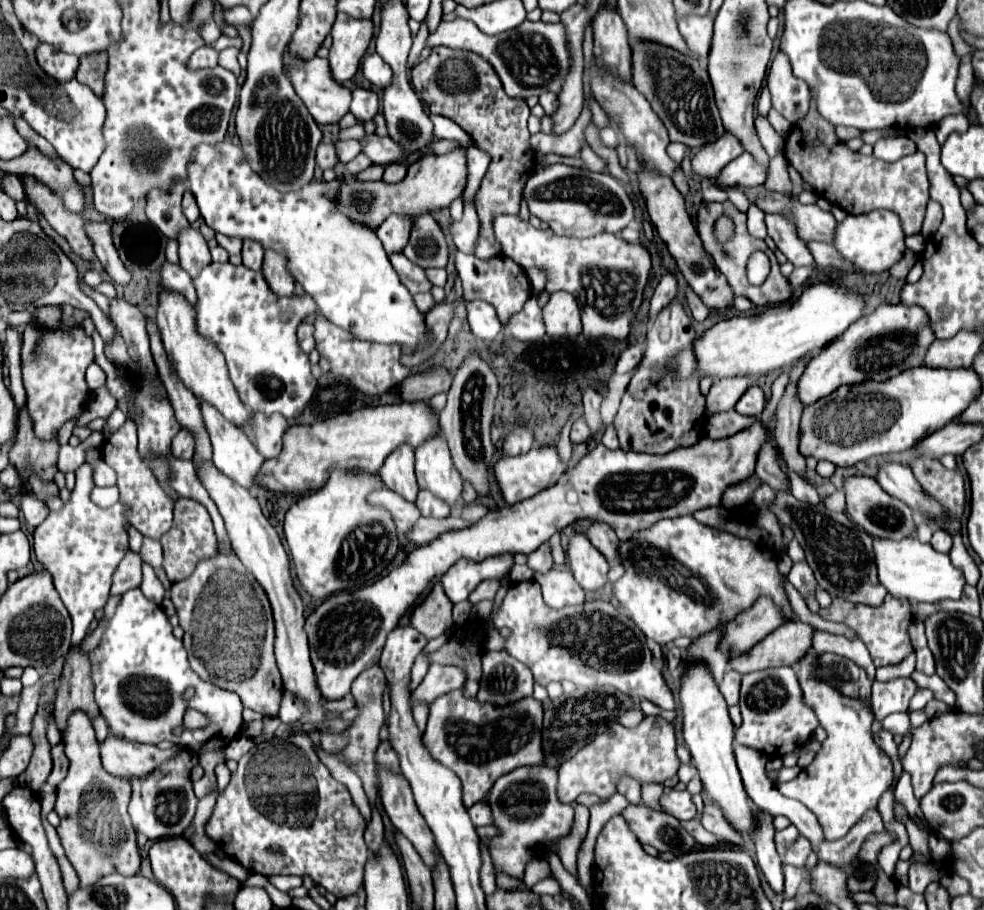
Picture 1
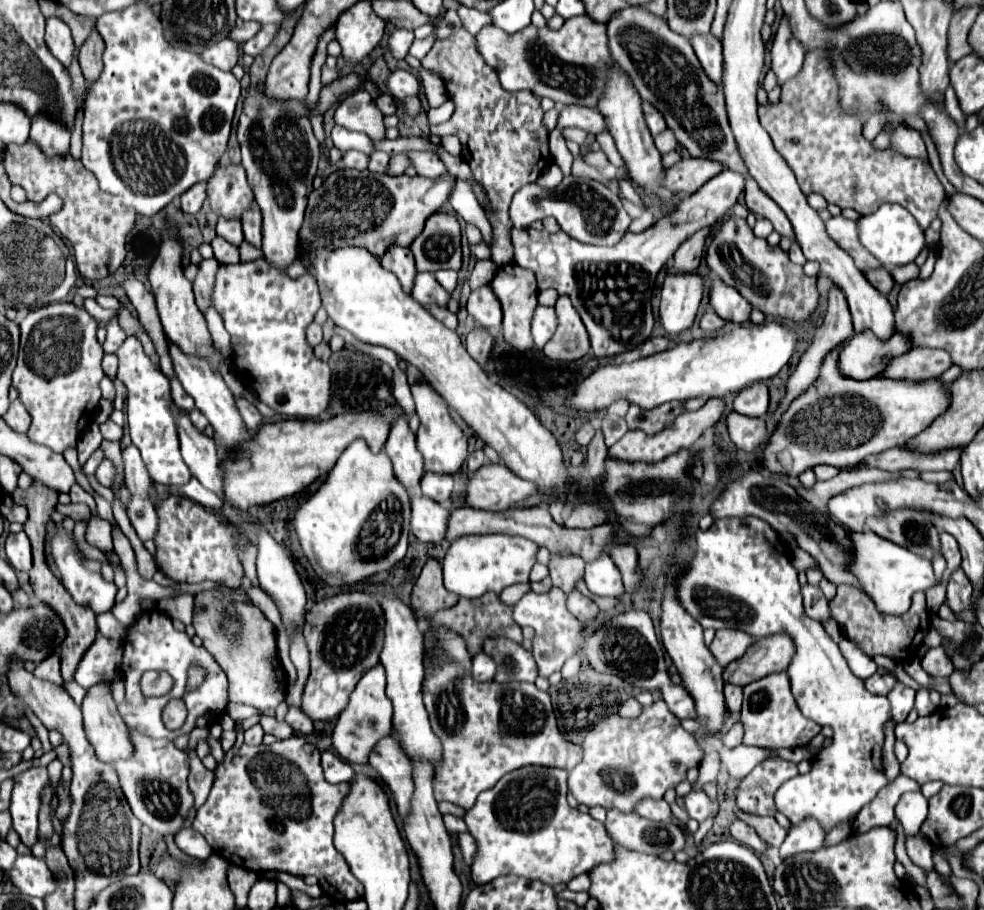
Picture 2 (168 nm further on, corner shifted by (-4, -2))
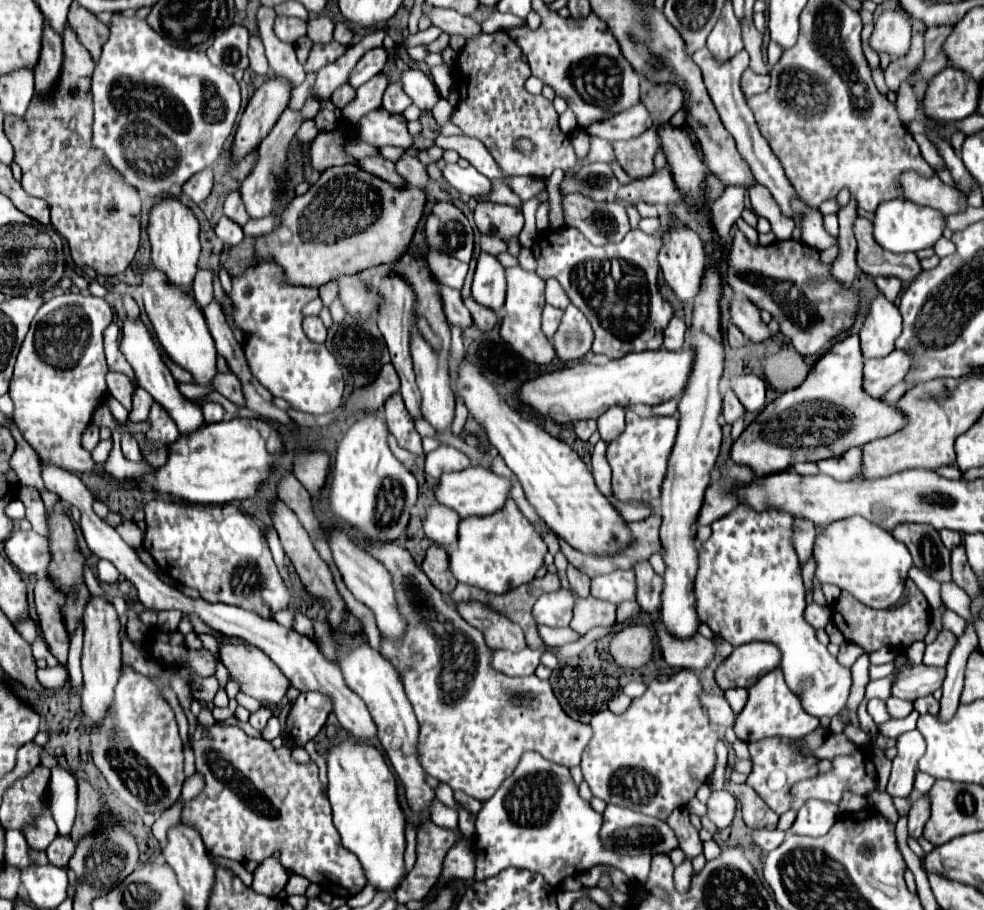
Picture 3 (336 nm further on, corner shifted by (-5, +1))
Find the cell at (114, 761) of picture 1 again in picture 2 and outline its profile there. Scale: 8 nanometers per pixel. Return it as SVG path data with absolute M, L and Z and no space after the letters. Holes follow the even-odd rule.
M98 682L88 688L84 702L82 702L82 714L84 714L86 738L94 746L98 760L114 762L116 758L128 758L128 754L132 754L132 742L128 738L128 728L126 728L124 720L118 716L116 702L112 700L110 682Z

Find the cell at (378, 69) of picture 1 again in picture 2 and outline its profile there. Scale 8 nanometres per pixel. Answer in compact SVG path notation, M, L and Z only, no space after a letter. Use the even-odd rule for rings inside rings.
M394 70L386 80L386 88L398 102L404 102L406 98L418 96L422 90L422 84L416 74L408 70Z

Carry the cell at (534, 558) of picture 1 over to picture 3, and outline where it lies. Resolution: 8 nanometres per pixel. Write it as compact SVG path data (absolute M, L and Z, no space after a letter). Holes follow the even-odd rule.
M573 565L567 567L567 579L569 579L569 585L571 589L579 595L579 597L587 597L589 595L589 589L587 589L587 575L577 571Z

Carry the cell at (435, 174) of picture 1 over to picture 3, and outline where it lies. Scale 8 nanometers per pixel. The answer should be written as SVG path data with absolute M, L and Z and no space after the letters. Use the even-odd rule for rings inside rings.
M341 165L325 169L317 183L299 197L293 197L283 211L283 225L269 237L249 239L233 247L225 267L231 277L241 275L245 267L257 263L257 257L271 255L285 269L289 283L321 287L339 275L351 275L377 265L399 261L423 217L427 193L413 185L395 189L391 183L377 179L359 165Z

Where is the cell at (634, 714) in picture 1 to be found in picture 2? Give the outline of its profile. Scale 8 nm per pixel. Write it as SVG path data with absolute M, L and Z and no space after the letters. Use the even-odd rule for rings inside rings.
M628 698L624 704L620 704L618 714L624 718L632 718L632 716L640 714L640 710L642 710L642 706L636 702L636 698Z

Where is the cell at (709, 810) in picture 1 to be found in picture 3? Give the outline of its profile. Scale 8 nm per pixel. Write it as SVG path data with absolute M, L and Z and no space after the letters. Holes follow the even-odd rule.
M775 829L775 831L753 831L751 837L753 837L753 841L755 841L763 851L769 853L769 851L777 849L777 847L783 843L785 833L779 831L779 829Z

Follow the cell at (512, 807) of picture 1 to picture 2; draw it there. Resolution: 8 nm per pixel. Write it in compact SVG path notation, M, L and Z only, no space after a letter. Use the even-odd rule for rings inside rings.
M524 766L502 776L494 788L480 794L464 816L468 832L476 840L476 854L470 866L474 884L516 874L556 886L560 882L568 884L578 874L590 872L600 864L614 862L614 844L604 824L566 802L566 780L566 770Z

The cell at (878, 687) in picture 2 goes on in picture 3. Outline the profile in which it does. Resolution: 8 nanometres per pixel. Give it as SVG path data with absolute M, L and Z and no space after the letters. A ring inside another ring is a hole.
M903 653L895 659L897 665L897 679L891 687L891 695L915 701L923 695L931 695L935 689L941 687L945 679L945 669L941 667L927 667L927 665L913 665Z

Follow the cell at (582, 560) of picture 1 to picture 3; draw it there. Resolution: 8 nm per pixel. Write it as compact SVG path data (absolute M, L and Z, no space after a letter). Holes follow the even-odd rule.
M611 571L591 579L591 595L609 603L623 603L635 599L635 573L633 571Z

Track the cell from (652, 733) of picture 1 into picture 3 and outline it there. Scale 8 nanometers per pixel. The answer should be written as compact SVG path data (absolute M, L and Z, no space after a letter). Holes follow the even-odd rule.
M683 669L669 675L667 681L653 679L643 697L633 699L625 713L615 715L609 709L595 713L591 719L593 737L581 759L583 779L587 781L593 797L603 799L605 803L629 807L657 819L667 819L669 811L685 807L687 801L695 797L699 785L709 779L715 765L715 745L719 741L715 733L711 735L709 719L699 705L699 693L699 677L693 671Z

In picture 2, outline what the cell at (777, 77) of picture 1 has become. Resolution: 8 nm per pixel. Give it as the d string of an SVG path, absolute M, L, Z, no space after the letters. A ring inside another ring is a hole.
M782 16L778 22L774 40L772 40L772 48L770 48L772 70L778 76L778 84L782 84L784 80L796 76L800 72L800 66L804 62L804 54L806 54L804 46L794 36L788 18Z

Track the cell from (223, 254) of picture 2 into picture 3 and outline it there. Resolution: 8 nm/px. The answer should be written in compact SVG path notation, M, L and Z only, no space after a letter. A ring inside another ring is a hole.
M227 217L219 219L219 223L215 227L215 233L223 241L223 245L227 245L227 247L235 247L243 241L243 229Z

